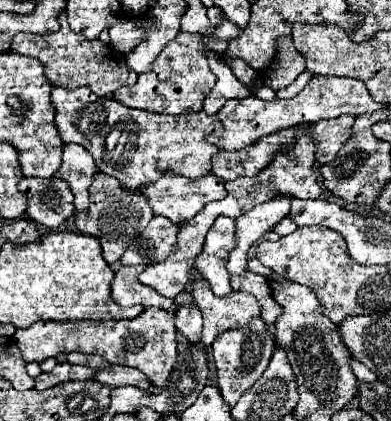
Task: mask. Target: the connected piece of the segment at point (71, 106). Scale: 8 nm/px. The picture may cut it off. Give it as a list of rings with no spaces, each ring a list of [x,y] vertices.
[[[52,87],[52,107],[54,107],[54,123],[58,127],[58,133],[64,143],[80,143],[96,161],[102,173],[116,177],[122,187],[138,187],[142,183],[150,183],[150,179],[160,179],[164,171],[174,171],[176,175],[185,177],[202,177],[212,173],[212,155],[218,151],[218,147],[210,145],[204,139],[204,133],[222,133],[220,121],[212,115],[206,115],[204,111],[198,113],[182,113],[182,115],[160,115],[160,113],[148,113],[142,109],[128,109],[120,105],[116,99],[100,99],[94,95],[88,87],[80,89],[64,89],[64,87]]]

